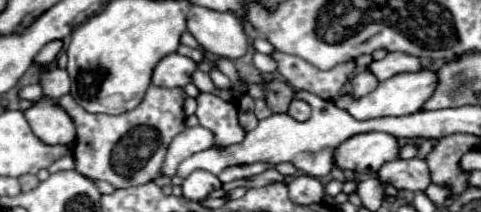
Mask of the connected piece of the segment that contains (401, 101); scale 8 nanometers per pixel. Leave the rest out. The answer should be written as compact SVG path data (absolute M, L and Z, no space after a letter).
M422 68L418 72L406 72L406 74L396 74L394 78L388 78L378 84L376 90L366 94L364 98L356 100L352 96L344 96L336 102L336 106L344 108L348 114L352 114L356 120L370 120L378 116L408 116L418 110L422 110L424 102L434 94L438 86L438 76L434 70Z

